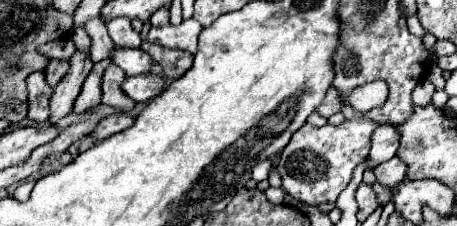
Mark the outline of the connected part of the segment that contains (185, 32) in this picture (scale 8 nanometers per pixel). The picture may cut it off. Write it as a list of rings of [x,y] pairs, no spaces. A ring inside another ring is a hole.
[[[190,18],[190,20],[184,20],[180,26],[168,24],[162,28],[150,28],[148,40],[158,42],[160,46],[166,46],[166,48],[184,50],[184,52],[194,54],[200,32],[202,32],[202,26],[194,18]]]

